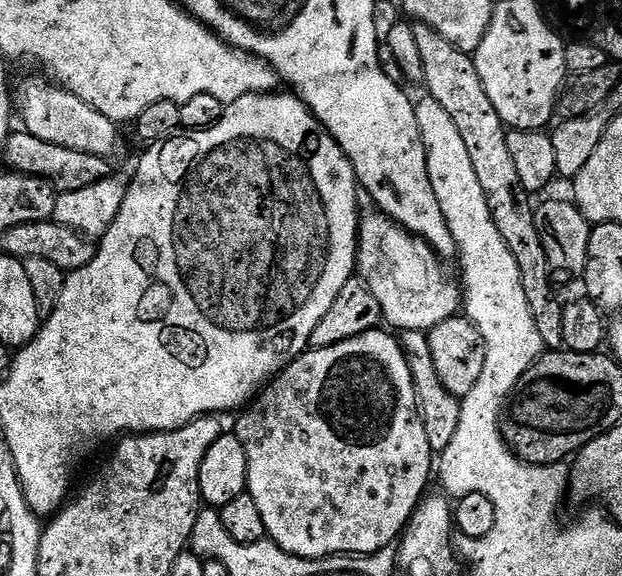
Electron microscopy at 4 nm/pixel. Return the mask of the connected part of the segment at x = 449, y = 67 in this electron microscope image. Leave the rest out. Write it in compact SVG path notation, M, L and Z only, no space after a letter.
M415 23L414 33L420 58L424 62L422 80L426 84L425 91L436 98L440 106L444 106L445 112L452 117L456 130L460 130L460 138L472 157L476 179L484 189L484 198L488 198L492 222L496 222L500 238L504 238L508 250L512 250L512 258L516 258L516 266L520 266L520 282L524 282L528 310L532 310L543 349L561 349L564 345L564 304L554 297L552 269L544 254L544 242L540 242L540 230L536 230L534 221L535 205L530 204L531 193L520 182L520 174L516 174L516 162L512 162L512 153L508 150L508 138L502 119L500 114L496 114L496 106L492 106L488 94L484 94L484 82L480 82L480 74L476 74L474 57L471 53L452 46L452 42L436 34L432 26Z

